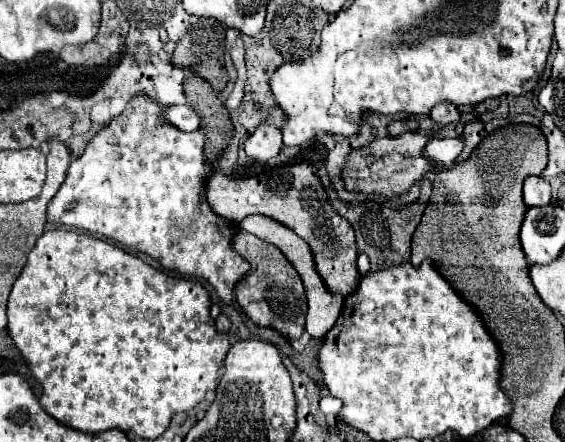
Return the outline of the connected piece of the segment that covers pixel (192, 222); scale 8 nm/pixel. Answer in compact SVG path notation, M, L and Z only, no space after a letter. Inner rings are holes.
M146 93L134 95L126 103L126 109L112 117L112 121L92 137L84 153L72 161L62 187L48 205L48 217L54 223L86 229L146 253L168 271L186 277L202 277L216 289L220 301L230 305L234 285L250 271L250 263L232 247L238 223L216 215L206 201L206 177L210 167L204 157L204 131L180 131L164 119L164 109L166 105L154 101Z

